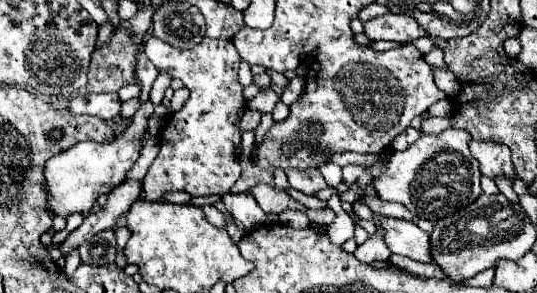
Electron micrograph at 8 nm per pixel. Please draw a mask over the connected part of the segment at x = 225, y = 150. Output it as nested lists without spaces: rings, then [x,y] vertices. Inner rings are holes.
[[[149,36],[145,54],[159,70],[181,78],[191,90],[185,106],[177,114],[171,114],[163,126],[161,150],[143,180],[145,200],[159,200],[163,190],[181,190],[191,196],[227,194],[241,176],[235,150],[241,144],[239,120],[247,100],[243,96],[245,88],[237,78],[239,62],[219,62],[219,52],[213,48],[211,38],[203,38],[203,42],[191,50],[179,50],[157,36]]]

